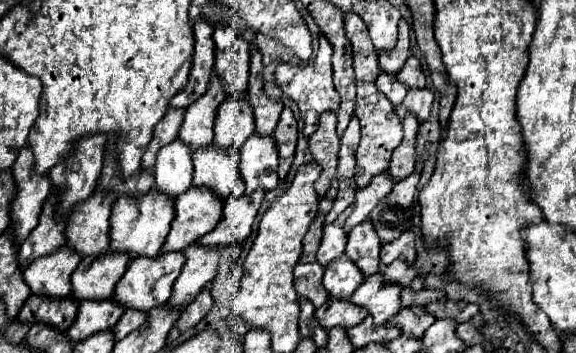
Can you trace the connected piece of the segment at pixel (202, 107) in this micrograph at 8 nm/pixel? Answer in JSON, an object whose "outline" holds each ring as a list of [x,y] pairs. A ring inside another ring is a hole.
{"outline":[[[213,72],[207,92],[185,110],[185,118],[179,128],[179,140],[189,144],[193,150],[197,150],[199,146],[211,144],[213,120],[219,104],[225,98],[227,98],[227,92],[223,90],[223,82],[219,82],[219,78],[215,78],[215,72]]]}

